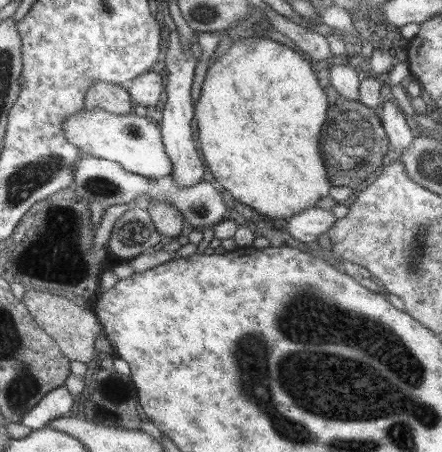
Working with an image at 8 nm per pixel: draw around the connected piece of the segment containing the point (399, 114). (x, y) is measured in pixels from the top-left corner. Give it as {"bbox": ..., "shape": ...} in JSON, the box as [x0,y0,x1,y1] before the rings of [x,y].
{"bbox":[379,99,414,157],"shape":[[[393,99],[382,103],[379,110],[386,135],[389,136],[392,157],[398,157],[403,149],[410,145],[414,134],[408,128],[406,120],[404,120],[404,113],[398,108]]]}

